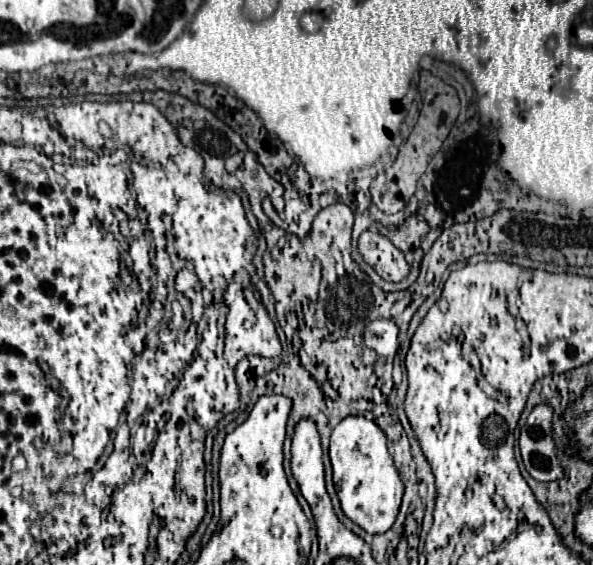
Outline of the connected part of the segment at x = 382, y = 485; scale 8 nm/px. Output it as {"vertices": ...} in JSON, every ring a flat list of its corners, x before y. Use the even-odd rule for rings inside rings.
{"vertices":[[347,416,331,432,329,454,333,464,333,482,345,516,359,524,367,534,387,532,397,520,405,488,387,450,383,430,365,416]]}

